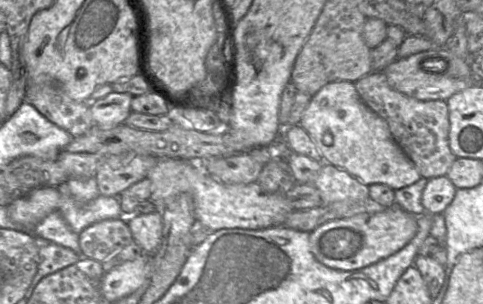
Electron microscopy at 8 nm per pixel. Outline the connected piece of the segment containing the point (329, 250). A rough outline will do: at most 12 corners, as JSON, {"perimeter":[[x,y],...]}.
{"perimeter":[[398,205],[310,233],[323,265],[359,270],[401,250],[417,218]]}

